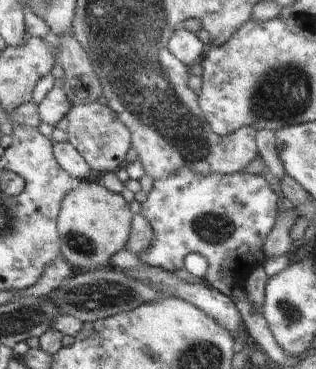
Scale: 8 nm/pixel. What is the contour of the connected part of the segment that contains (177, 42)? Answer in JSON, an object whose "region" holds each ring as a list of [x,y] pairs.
{"region":[[[177,29],[166,44],[167,50],[181,61],[186,68],[195,62],[201,62],[207,46],[199,40],[195,33],[185,29]]]}

